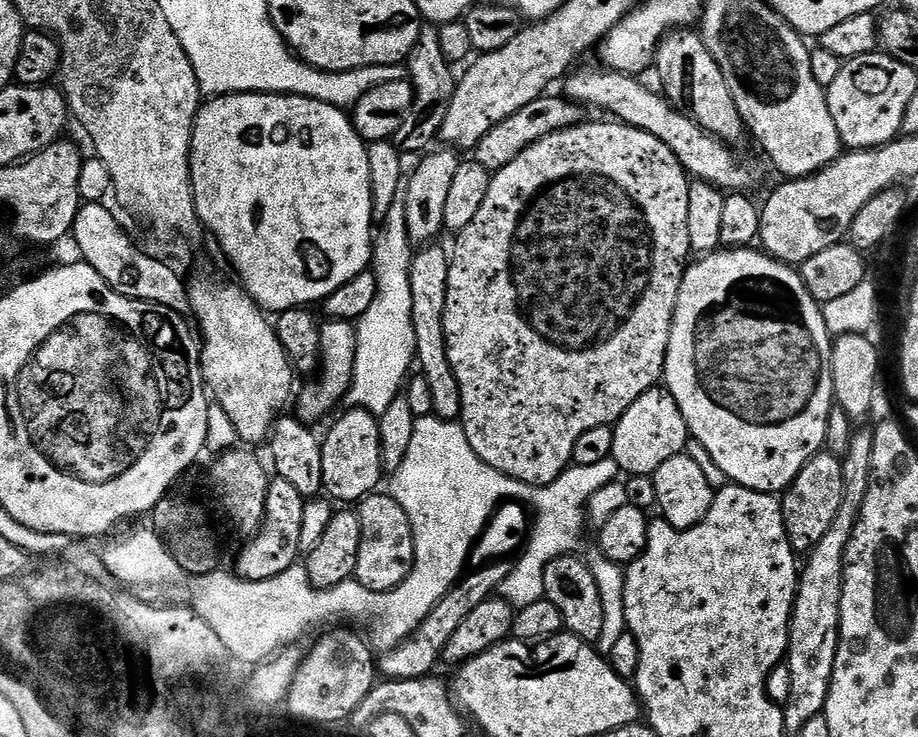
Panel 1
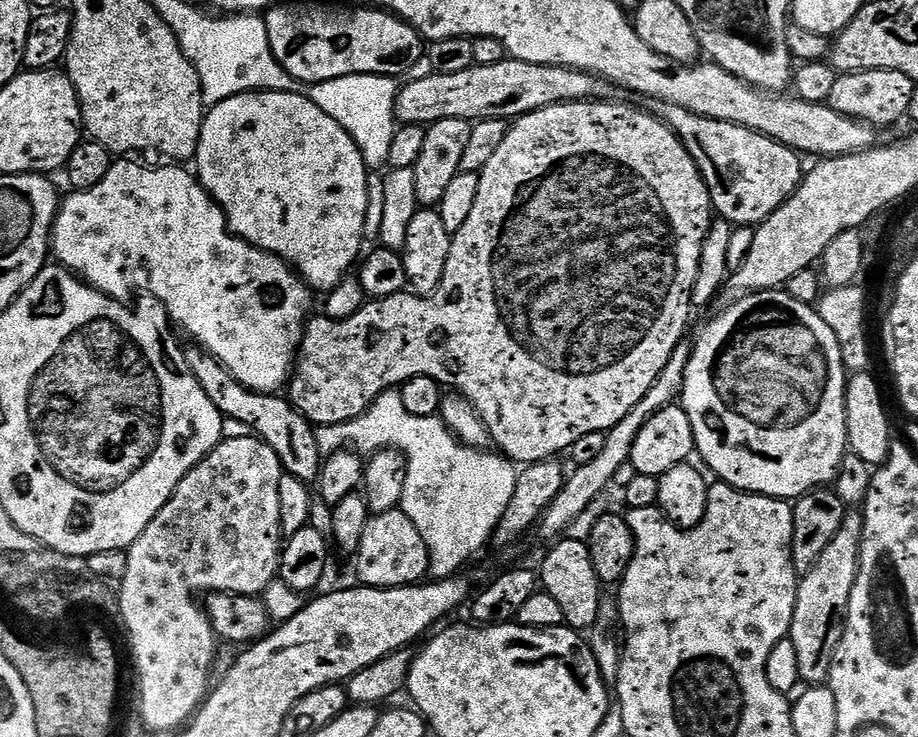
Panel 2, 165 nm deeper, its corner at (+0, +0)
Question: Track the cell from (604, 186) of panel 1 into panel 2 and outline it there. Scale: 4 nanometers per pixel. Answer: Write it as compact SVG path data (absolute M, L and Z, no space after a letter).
M579 100L578 102L566 102L565 104L546 106L542 110L534 110L530 114L519 117L509 127L506 138L502 138L502 146L498 146L498 150L494 153L494 158L490 158L490 162L486 162L486 166L479 172L478 202L473 207L470 218L464 223L460 233L452 239L452 258L446 262L446 274L436 292L431 292L428 296L423 297L405 290L385 300L369 299L353 316L345 320L330 320L323 314L316 314L305 324L304 337L300 343L299 353L294 361L294 375L290 380L290 392L292 388L290 399L294 407L314 426L346 424L363 414L383 392L399 389L400 385L415 376L429 376L438 381L445 389L455 390L459 395L466 397L473 404L476 412L482 418L484 429L488 432L491 443L493 445L497 444L501 448L497 449L517 466L527 466L534 462L542 462L543 460L559 457L561 455L559 452L567 453L571 449L572 444L578 442L578 438L582 438L582 434L607 432L608 429L613 428L618 422L622 422L622 418L626 418L626 414L630 414L630 410L634 410L634 406L638 406L638 402L642 402L646 390L650 390L650 386L654 386L658 374L662 374L666 362L670 362L670 354L674 354L676 347L685 339L684 331L688 328L688 315L694 312L692 291L694 290L694 282L698 278L698 270L702 262L702 242L706 242L706 234L710 230L714 219L714 209L712 207L712 199L710 198L710 190L706 186L706 182L702 178L702 174L698 170L694 158L690 158L690 154L682 146L682 142L672 133L671 128L663 120L659 120L651 111L645 110L643 112L642 109L635 108L632 104L616 103L612 100Z

